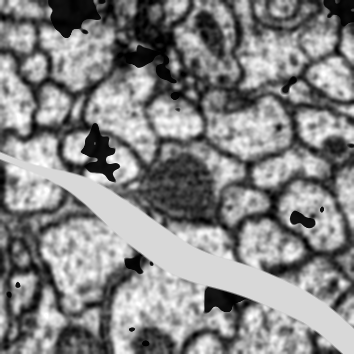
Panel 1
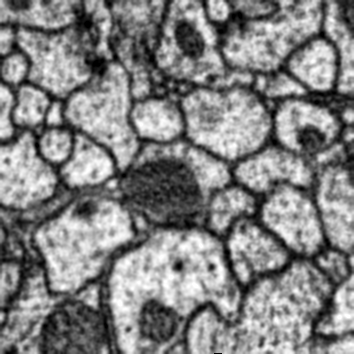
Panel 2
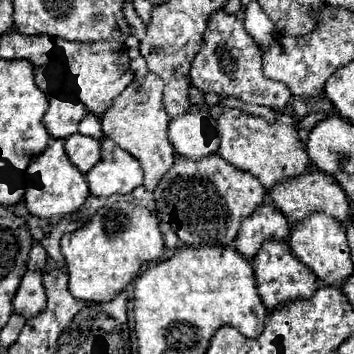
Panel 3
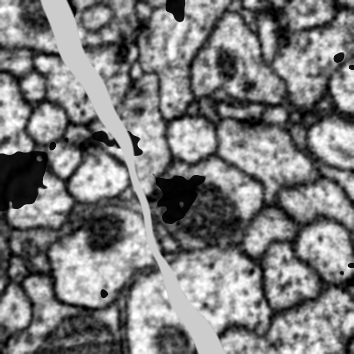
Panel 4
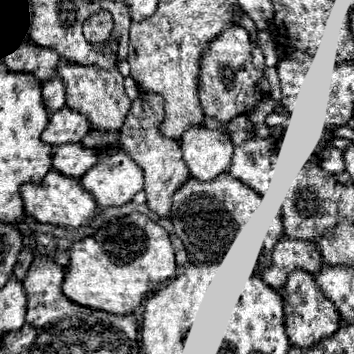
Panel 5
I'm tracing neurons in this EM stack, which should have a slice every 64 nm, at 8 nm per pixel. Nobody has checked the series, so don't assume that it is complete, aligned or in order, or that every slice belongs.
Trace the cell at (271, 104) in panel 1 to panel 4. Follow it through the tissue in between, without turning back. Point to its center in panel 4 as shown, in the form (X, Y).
(267, 154)

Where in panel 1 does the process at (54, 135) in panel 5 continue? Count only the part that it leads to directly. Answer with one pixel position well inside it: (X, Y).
(55, 107)

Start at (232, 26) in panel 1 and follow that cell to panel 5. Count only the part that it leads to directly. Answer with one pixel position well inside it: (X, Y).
(231, 82)

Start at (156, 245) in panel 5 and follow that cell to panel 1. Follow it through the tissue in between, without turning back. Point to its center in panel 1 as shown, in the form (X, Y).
(79, 258)

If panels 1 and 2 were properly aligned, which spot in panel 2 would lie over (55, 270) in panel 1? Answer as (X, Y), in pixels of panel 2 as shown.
(46, 252)

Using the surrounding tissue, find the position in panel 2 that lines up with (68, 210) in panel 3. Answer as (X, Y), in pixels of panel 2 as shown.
(41, 205)

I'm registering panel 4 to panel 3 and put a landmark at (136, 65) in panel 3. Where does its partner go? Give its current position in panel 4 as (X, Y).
(133, 62)

